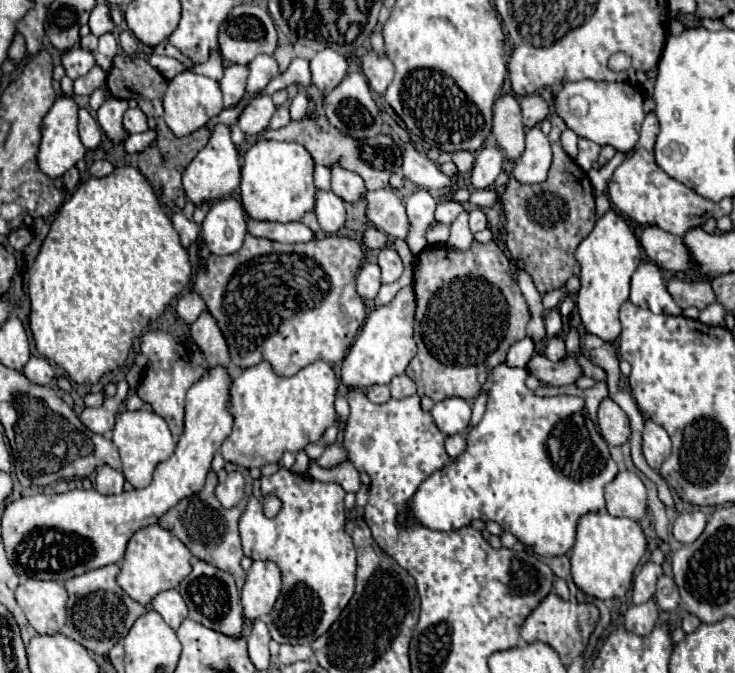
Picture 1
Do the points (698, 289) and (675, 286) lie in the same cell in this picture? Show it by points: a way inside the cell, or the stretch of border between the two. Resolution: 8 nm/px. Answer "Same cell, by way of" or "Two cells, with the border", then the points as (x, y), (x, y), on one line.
Same cell, by way of (687, 288)

